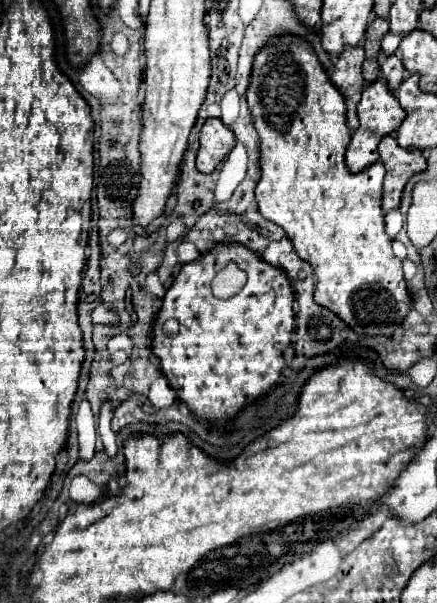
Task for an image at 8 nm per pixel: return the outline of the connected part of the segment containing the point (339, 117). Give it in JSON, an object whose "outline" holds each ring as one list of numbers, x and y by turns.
{"outline":[[282,33,274,43,262,47,252,65,248,85,248,107,252,113,254,129,260,137,260,171,262,177,256,185,256,201,262,217,278,223,294,245,294,251,314,267,318,277,314,299,340,315,360,337,368,335,394,335,394,323,406,319,408,287,402,273,402,261,392,251,392,239,384,231,382,209,382,179,386,175,380,161,372,163,364,171,352,173,346,167,344,153,350,139,346,125,346,101,334,87,328,73,310,41]]}

